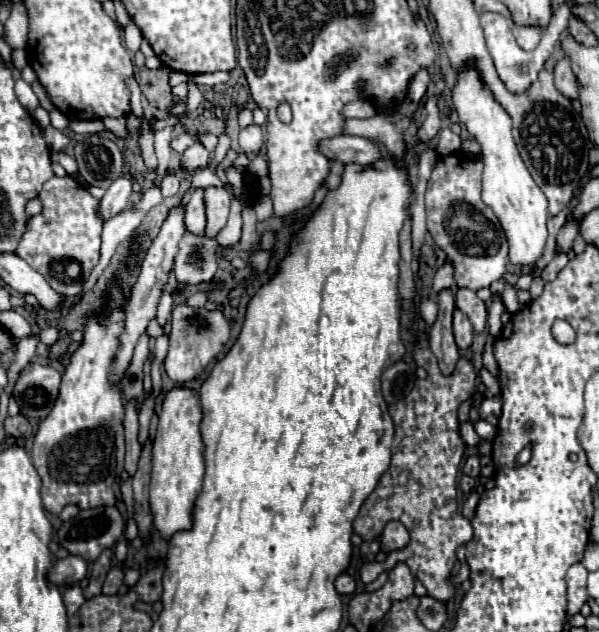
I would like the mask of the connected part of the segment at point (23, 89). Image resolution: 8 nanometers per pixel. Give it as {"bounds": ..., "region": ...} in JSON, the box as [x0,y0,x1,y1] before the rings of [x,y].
{"bounds":[16,80,40,112],"region":[[[18,80],[18,82],[16,82],[16,96],[18,96],[18,100],[22,102],[22,106],[24,106],[28,112],[34,112],[34,110],[40,106],[36,94],[32,92],[32,86],[26,84],[24,80]]]}

